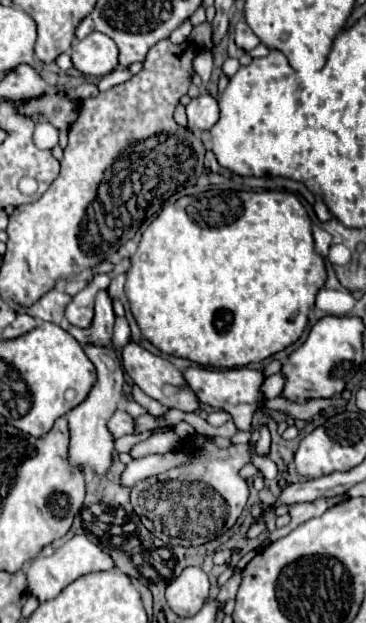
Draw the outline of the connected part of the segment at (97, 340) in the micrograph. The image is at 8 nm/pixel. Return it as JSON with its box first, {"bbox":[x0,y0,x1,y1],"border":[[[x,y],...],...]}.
{"bbox":[70,290,114,346],"border":[[[100,290],[96,294],[96,306],[94,306],[94,318],[92,324],[88,328],[70,328],[70,334],[82,344],[86,346],[88,342],[92,342],[92,346],[108,346],[112,340],[112,322],[114,318],[114,310],[112,310],[112,300],[108,296],[106,290]]]}

